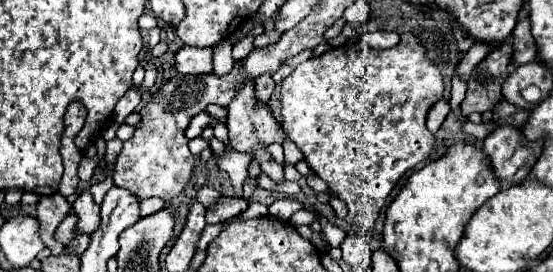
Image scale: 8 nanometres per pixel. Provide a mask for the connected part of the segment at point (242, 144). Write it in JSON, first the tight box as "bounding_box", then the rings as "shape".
{"bounding_box":[226,82,286,182],"shape":[[[244,82],[244,86],[240,86],[240,90],[236,92],[236,98],[228,104],[228,120],[226,120],[226,126],[230,130],[230,144],[232,144],[234,150],[252,154],[252,158],[260,164],[262,172],[268,174],[272,180],[276,180],[276,182],[282,182],[284,180],[282,166],[278,162],[274,162],[272,154],[266,148],[268,148],[268,144],[276,142],[276,140],[284,140],[286,134],[282,132],[280,124],[272,118],[268,106],[256,98],[254,82]]]}

